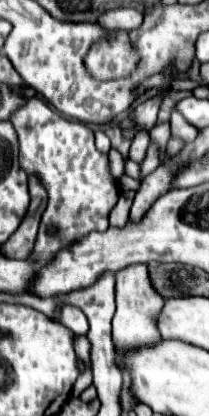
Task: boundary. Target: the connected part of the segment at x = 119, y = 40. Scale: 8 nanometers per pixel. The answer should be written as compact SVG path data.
M114 30L96 42L86 56L90 74L98 80L116 80L128 76L136 68L136 52L126 30Z

